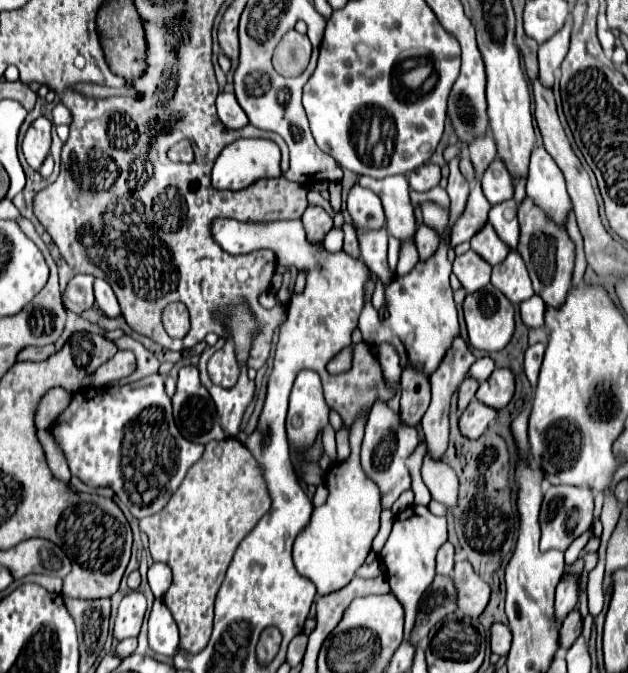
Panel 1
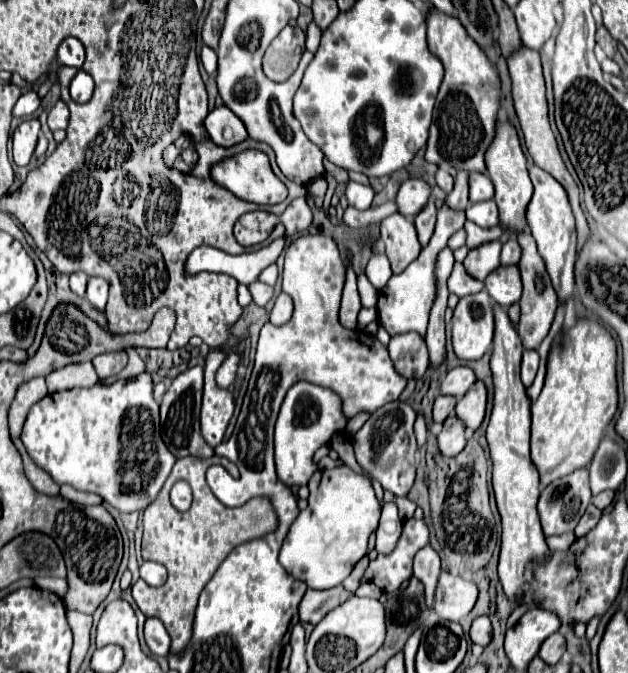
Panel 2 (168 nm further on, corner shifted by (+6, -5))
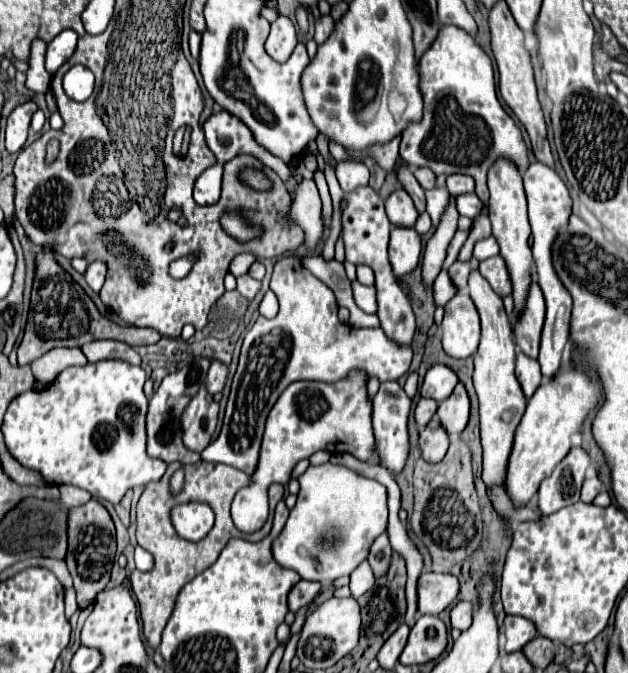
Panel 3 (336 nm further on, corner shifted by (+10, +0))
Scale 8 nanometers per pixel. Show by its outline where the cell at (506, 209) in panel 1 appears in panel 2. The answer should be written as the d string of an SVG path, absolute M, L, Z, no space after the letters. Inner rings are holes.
M494 200L474 202L466 208L466 218L482 228L492 228L492 226L498 226L498 208Z

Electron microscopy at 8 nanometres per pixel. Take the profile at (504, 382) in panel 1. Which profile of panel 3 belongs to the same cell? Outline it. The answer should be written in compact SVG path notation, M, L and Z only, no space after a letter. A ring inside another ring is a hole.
M458 383L454 393L444 399L438 407L438 417L442 421L442 427L454 437L462 433L462 429L466 429L468 425L468 417L470 417L470 397L466 393L464 383Z

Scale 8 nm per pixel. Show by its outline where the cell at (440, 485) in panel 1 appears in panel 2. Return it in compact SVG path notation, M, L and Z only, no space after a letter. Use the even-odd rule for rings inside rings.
M418 414L416 417L414 433L416 438L418 438L418 444L424 446L424 444L426 444L426 423L422 414Z

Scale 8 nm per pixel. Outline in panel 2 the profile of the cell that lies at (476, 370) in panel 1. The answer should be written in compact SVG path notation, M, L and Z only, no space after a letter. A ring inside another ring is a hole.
M464 366L452 368L446 372L446 376L440 382L440 394L462 398L474 382L476 382L476 376L470 368L464 368Z

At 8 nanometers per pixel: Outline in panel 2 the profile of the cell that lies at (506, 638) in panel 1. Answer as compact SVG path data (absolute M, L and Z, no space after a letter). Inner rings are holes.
M478 616L478 618L474 618L468 636L470 636L470 640L472 640L474 644L486 646L486 644L490 642L490 636L492 636L492 626L490 626L488 616Z

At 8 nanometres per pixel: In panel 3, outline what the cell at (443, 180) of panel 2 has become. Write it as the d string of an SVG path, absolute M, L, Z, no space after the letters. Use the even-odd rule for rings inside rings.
M416 169L414 171L414 177L420 181L420 185L424 189L434 189L436 187L436 175L430 169Z

